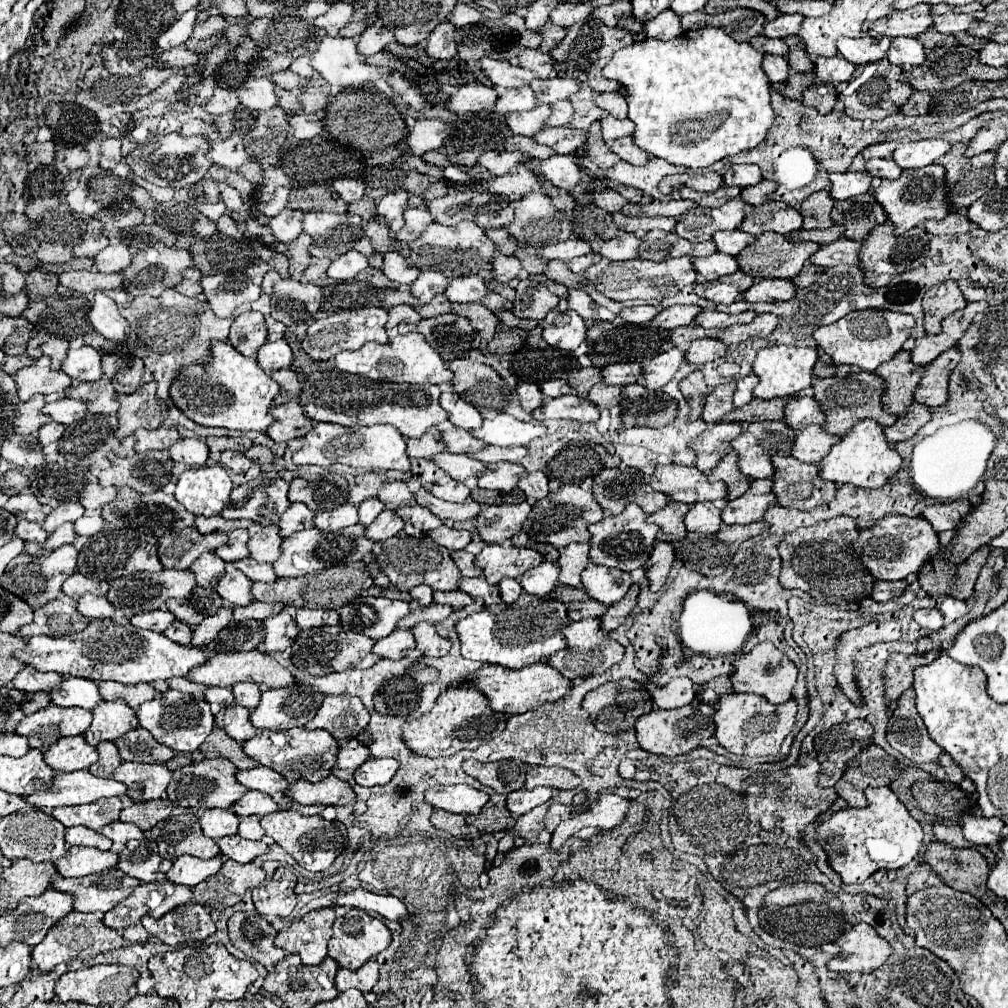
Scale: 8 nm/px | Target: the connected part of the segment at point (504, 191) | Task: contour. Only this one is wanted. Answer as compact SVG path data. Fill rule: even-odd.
M518 164L518 166L514 166L514 170L506 172L504 176L490 178L486 182L484 190L488 194L502 194L510 202L514 202L514 200L520 200L524 194L532 192L538 186L540 186L540 182L538 182L536 174L530 172L524 164Z

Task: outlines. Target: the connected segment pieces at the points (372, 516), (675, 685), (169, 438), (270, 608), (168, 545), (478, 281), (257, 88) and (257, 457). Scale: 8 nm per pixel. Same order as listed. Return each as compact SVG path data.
M368 498L364 500L362 504L358 504L358 516L360 516L360 524L362 526L368 526L376 520L376 516L384 510L384 504L380 500L374 500L374 498Z
M672 678L666 686L656 688L652 694L652 702L662 708L682 708L694 702L696 698L696 684L690 682L690 678Z
M156 428L156 430L136 430L136 452L146 452L146 450L166 450L170 448L180 436L176 428Z
M252 600L248 606L232 606L232 614L234 614L234 620L258 620L262 622L266 616L272 616L274 612L282 610L284 606L282 604L274 604L274 602L258 602L258 600Z
M182 528L180 532L158 538L158 558L164 568L186 570L194 558L212 552L228 542L226 534L198 534L196 528Z
M458 276L458 278L450 278L444 296L450 302L480 302L486 296L486 284L482 278L478 276Z
M250 78L238 88L238 100L252 110L270 110L278 104L270 78Z
M252 446L250 450L244 452L244 456L254 460L254 462L258 462L258 464L270 464L274 460L272 452L268 448L264 448L264 446Z

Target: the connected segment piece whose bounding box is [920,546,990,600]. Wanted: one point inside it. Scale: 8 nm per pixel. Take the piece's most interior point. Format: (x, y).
(939, 578)

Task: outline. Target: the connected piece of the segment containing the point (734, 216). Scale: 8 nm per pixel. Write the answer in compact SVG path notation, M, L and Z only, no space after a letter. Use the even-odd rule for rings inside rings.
M734 198L720 208L692 206L678 218L674 232L690 242L706 242L718 230L740 228L744 218L744 208L746 204L742 202L742 198Z

